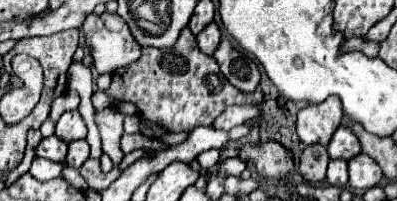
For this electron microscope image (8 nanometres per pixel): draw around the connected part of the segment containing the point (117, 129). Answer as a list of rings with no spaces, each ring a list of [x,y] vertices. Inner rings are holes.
[[[101,110],[97,112],[97,124],[101,130],[101,140],[103,140],[103,152],[113,160],[115,166],[121,164],[123,152],[119,148],[119,138],[123,136],[123,114],[113,112],[113,110]]]

